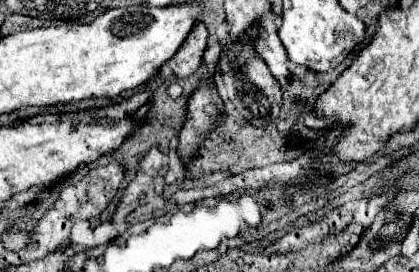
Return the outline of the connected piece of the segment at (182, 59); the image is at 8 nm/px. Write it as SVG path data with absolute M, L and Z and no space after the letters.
M203 22L195 24L195 32L191 32L187 44L183 44L183 48L173 56L173 60L167 62L169 68L175 72L175 76L187 78L197 72L197 68L201 66L201 60L203 60L207 38L209 38L209 32L207 32L205 24Z

